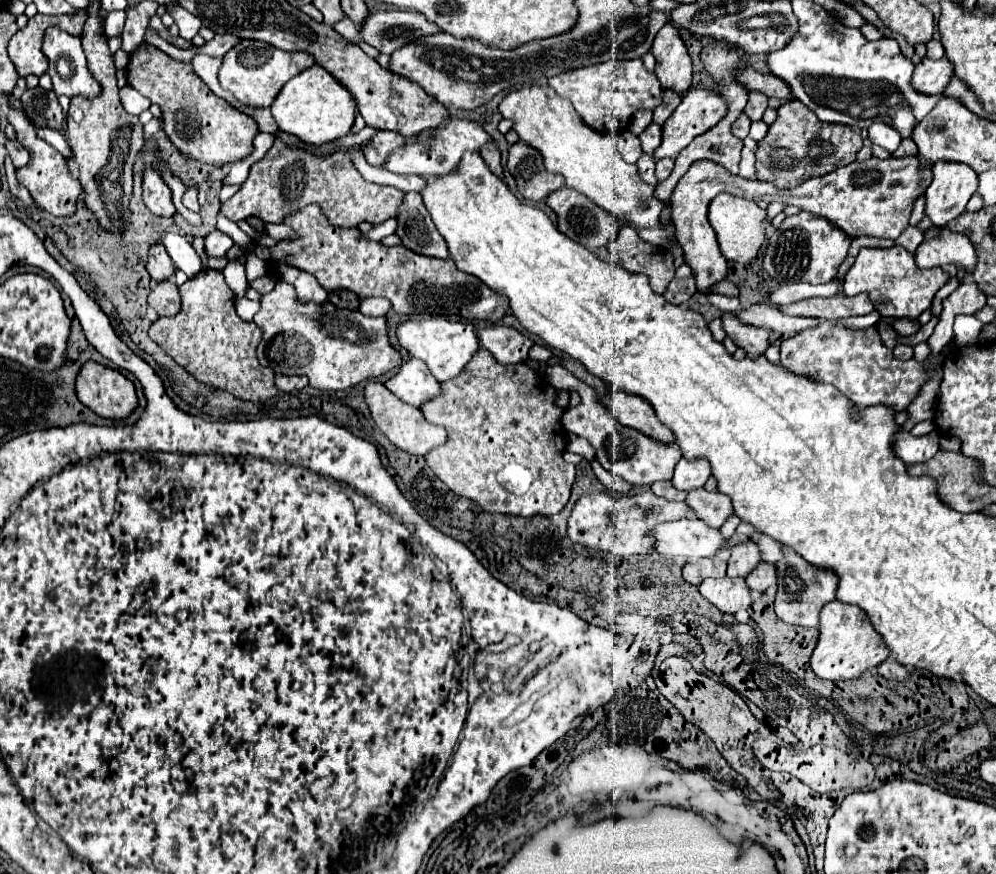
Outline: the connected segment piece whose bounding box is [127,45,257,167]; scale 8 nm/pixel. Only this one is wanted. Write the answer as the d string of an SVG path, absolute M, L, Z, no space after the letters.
M139 45L139 49L135 49L129 57L127 83L145 95L151 103L161 107L163 131L175 149L185 157L213 167L223 167L253 153L257 121L233 109L225 99L217 97L193 71L191 63L175 61L153 45Z

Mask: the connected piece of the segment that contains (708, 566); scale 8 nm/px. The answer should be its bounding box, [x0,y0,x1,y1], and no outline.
[683,557,727,585]

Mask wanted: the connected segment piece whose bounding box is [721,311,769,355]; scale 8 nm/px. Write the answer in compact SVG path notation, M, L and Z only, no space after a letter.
M725 311L721 315L723 321L723 329L727 333L727 337L733 339L733 343L737 347L743 347L747 351L747 355L755 355L755 353L765 353L769 341L769 331L763 327L755 327L749 323L743 323L737 313L733 311Z

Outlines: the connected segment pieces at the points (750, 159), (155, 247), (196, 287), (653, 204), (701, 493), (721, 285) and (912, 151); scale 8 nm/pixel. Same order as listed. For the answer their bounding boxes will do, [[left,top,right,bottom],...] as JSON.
[[739,137,757,179],[147,243,175,281],[149,269,275,401],[499,85,665,229],[685,487,733,529],[711,279,739,295],[893,139,917,157]]

